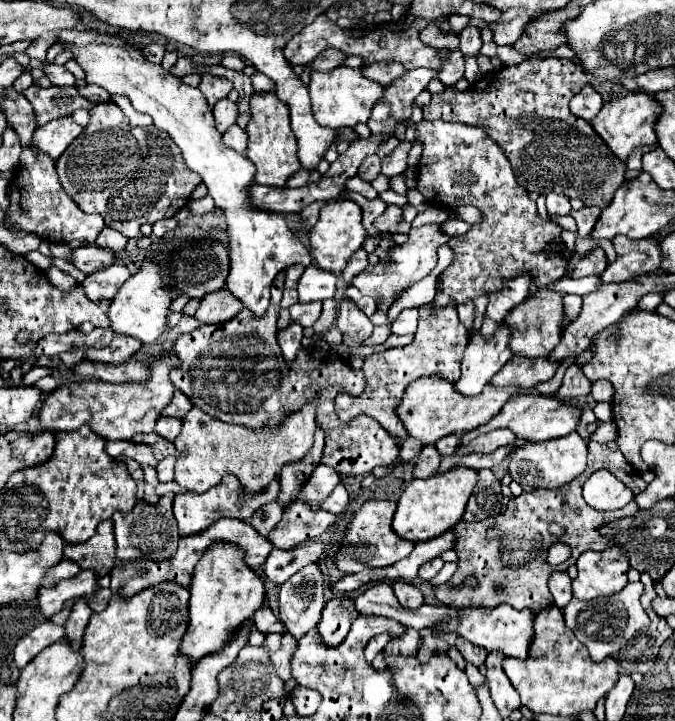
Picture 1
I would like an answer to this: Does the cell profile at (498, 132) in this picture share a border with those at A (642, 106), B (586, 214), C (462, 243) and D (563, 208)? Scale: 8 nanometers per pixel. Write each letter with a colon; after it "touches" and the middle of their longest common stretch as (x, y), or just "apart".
A: touches (605, 143)
B: touches (594, 205)
C: touches (491, 138)
D: touches (559, 193)

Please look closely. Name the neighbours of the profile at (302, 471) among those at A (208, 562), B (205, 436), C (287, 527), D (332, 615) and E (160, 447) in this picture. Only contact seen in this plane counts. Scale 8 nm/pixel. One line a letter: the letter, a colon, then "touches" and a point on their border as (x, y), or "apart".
A: apart
B: touches (304, 456)
C: touches (290, 502)
D: apart
E: apart

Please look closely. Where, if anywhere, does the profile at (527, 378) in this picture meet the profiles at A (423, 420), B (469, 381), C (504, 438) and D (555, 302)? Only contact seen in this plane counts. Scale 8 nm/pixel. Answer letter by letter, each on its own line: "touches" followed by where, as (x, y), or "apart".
A: touches (506, 386)
B: touches (501, 368)
C: apart
D: touches (532, 357)

